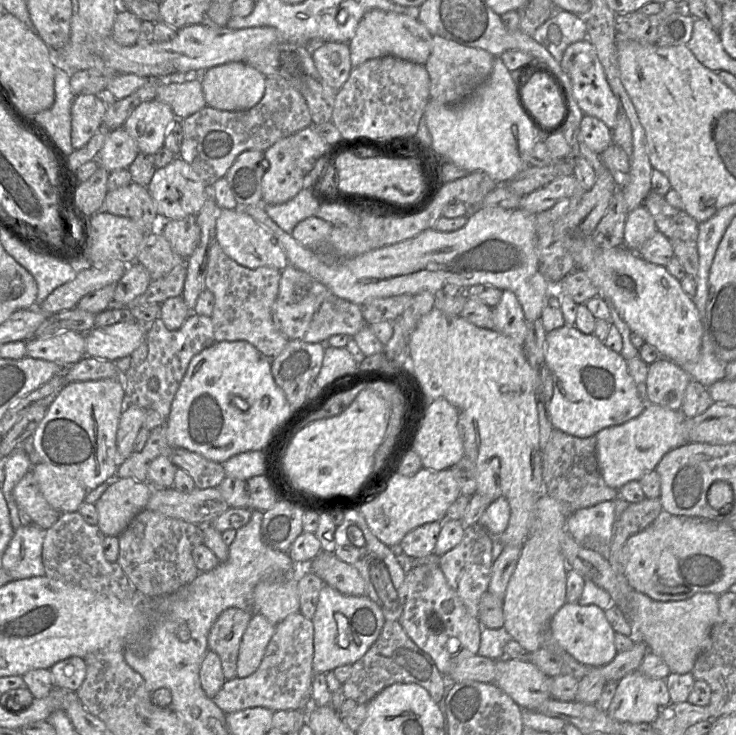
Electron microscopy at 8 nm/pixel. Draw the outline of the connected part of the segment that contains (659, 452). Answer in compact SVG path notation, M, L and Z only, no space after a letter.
M648 403L637 417L599 431L595 435L596 458L606 485L619 490L630 481L639 481L646 473L655 470L667 452L688 443L685 419L681 411Z

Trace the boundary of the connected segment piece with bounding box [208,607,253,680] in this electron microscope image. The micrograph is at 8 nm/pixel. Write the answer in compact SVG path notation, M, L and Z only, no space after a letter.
M227 608L216 619L208 635L208 650L215 652L221 661L226 680L236 677L236 664L242 636L249 624L253 612L240 608Z

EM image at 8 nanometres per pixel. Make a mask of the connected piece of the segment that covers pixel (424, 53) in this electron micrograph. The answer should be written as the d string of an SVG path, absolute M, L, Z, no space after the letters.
M372 9L361 18L353 38L348 42L352 68L374 58L391 55L425 65L432 50L433 35L417 18Z

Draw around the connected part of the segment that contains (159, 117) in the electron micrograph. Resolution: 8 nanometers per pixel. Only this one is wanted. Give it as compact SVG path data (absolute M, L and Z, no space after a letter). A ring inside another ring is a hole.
M152 99L139 104L122 126L135 141L139 152L154 155L164 146L165 136L176 119L172 108L168 104Z

